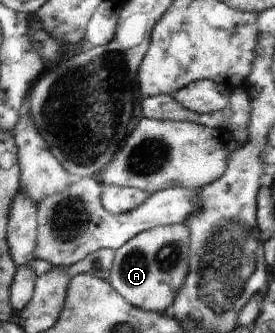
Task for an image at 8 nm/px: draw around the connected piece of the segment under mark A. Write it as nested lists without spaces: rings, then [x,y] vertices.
[[[186,224],[144,230],[115,250],[108,282],[132,307],[156,313],[169,311],[186,280],[189,243],[190,232]]]

